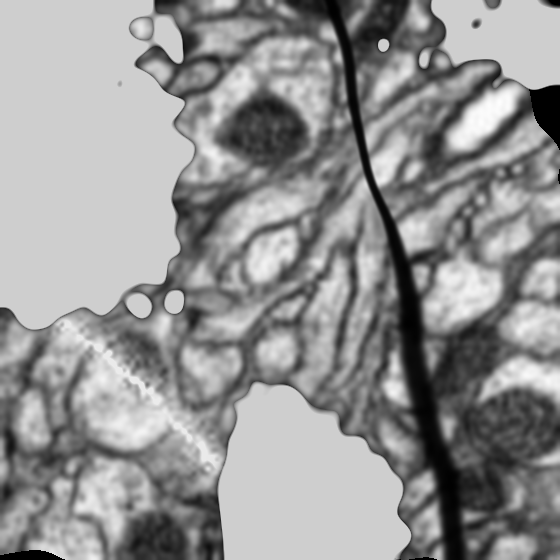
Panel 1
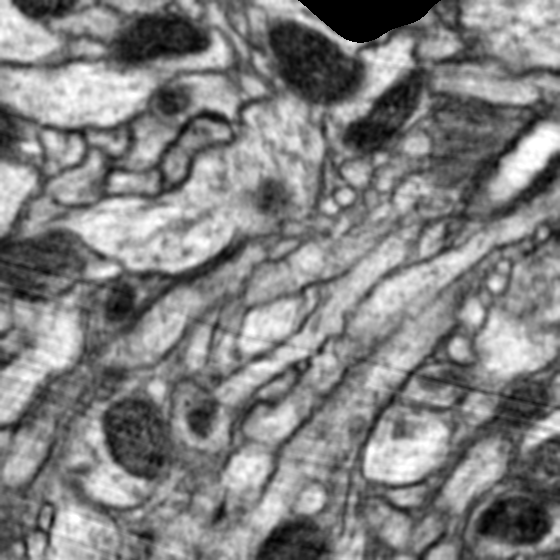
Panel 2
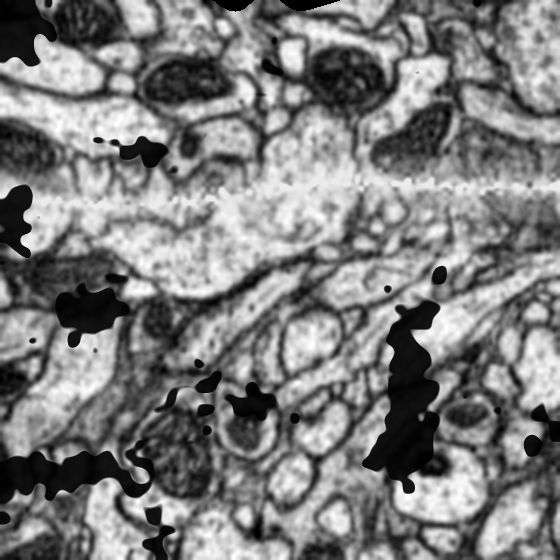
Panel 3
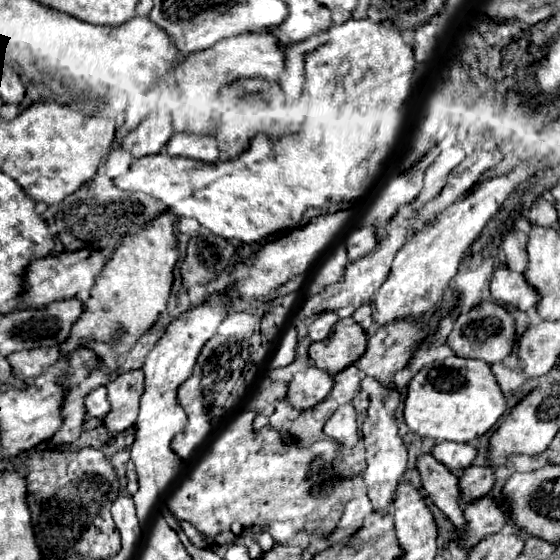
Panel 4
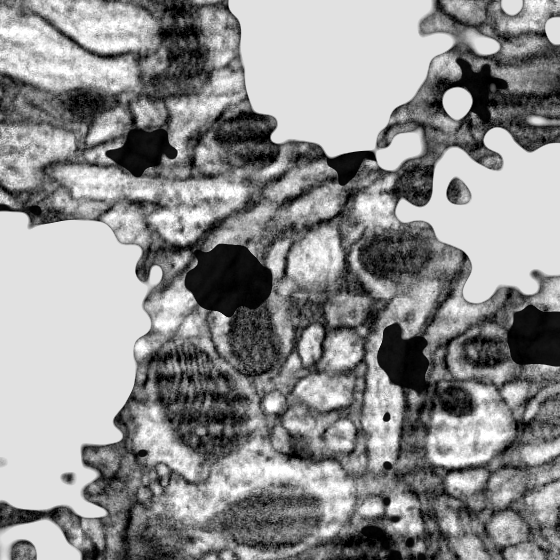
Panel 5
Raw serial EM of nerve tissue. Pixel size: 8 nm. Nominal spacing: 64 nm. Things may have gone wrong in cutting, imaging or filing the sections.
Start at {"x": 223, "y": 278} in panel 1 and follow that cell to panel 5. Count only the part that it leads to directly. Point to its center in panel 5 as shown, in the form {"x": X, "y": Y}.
{"x": 276, "y": 260}

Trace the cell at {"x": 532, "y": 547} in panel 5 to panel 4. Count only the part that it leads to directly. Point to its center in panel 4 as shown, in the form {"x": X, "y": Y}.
{"x": 501, "y": 550}

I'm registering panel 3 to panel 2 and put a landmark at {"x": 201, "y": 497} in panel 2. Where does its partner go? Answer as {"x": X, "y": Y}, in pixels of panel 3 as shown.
{"x": 239, "y": 515}

